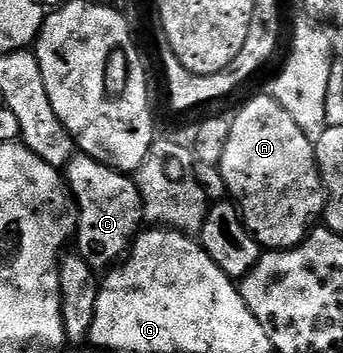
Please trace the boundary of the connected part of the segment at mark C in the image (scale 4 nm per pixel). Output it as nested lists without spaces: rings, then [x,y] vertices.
[[[76,154],[68,162],[65,179],[75,197],[77,209],[73,237],[73,244],[79,247],[76,248],[77,255],[85,258],[85,262],[97,270],[107,270],[118,265],[131,251],[131,242],[139,235],[144,223],[143,199],[139,187],[128,173],[82,154]]]

